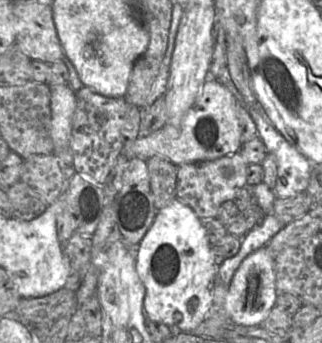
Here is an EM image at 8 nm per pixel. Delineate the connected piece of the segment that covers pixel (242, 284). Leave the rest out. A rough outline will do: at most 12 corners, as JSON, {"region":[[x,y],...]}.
{"region":[[267,246],[240,264],[224,309],[259,326],[276,305],[275,258]]}

